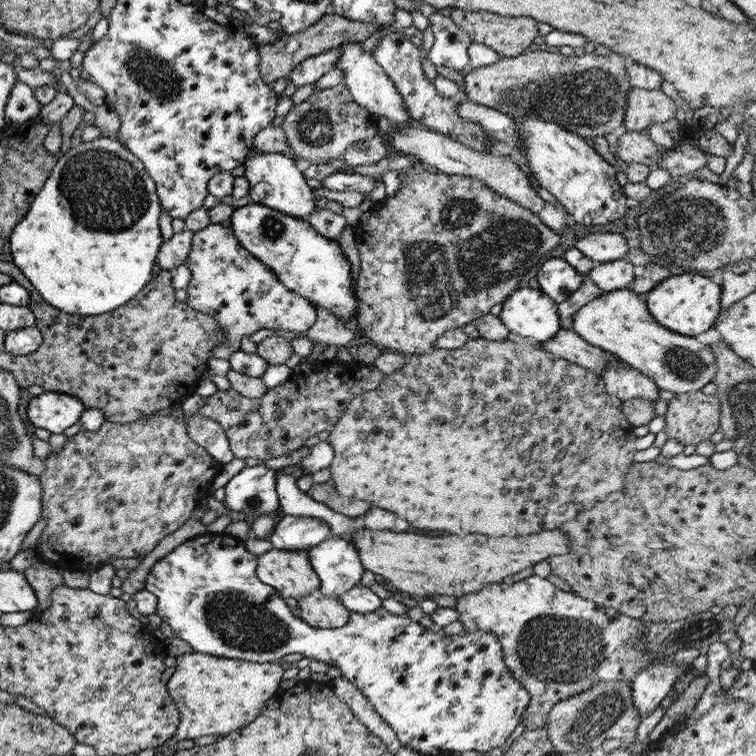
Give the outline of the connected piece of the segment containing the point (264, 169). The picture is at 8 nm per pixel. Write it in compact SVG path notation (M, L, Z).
M256 152L246 156L242 162L244 177L249 182L249 187L255 184L267 184L272 190L255 190L250 192L250 197L255 204L267 206L277 212L292 216L296 219L307 220L313 210L315 197L313 190L307 186L305 179L296 167L294 161L279 153Z

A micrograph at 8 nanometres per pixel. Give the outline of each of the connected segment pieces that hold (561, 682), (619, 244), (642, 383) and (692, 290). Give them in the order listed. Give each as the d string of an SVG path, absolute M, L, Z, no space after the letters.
M534 574L515 583L504 580L483 586L475 593L457 599L454 609L465 634L471 630L490 630L497 637L503 664L529 695L529 702L520 718L527 731L546 726L546 714L556 702L579 694L598 682L630 682L637 672L655 663L642 651L640 634L644 632L643 622L564 592Z
M610 231L588 233L575 242L575 248L595 264L623 259L627 252L623 236Z
M617 360L609 363L599 375L604 380L606 391L621 402L642 398L653 403L658 398L659 388L650 378L629 365L617 365Z
M684 272L681 276L669 276L646 294L647 298L644 302L649 314L661 326L677 334L682 334L682 336L695 337L705 330L713 328L715 318L721 310L719 283L716 279L705 277L705 274L700 272Z

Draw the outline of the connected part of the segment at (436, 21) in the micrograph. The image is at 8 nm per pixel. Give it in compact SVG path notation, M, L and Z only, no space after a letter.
M434 11L427 19L434 38L428 53L433 66L461 71L469 65L467 47L472 43L469 35L442 11Z

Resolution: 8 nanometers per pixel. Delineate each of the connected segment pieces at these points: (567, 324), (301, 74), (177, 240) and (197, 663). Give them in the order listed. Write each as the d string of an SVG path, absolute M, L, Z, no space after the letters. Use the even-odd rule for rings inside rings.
M584 276L581 284L563 301L556 303L556 309L559 317L559 328L563 330L572 330L572 314L584 304L587 304L592 298L602 293L593 281Z
M335 48L307 58L295 65L287 74L287 78L295 87L315 83L334 68L335 62L339 60L339 55L341 55L341 51L337 51Z
M183 228L161 243L156 256L160 269L175 269L179 264L184 264L190 249L192 234L193 232Z
M197 651L177 655L174 671L166 680L166 689L179 713L178 725L172 736L172 742L213 734L224 737L226 734L246 727L257 716L265 700L279 692L278 686L284 670L285 665L281 662L248 662L234 658L214 657Z

